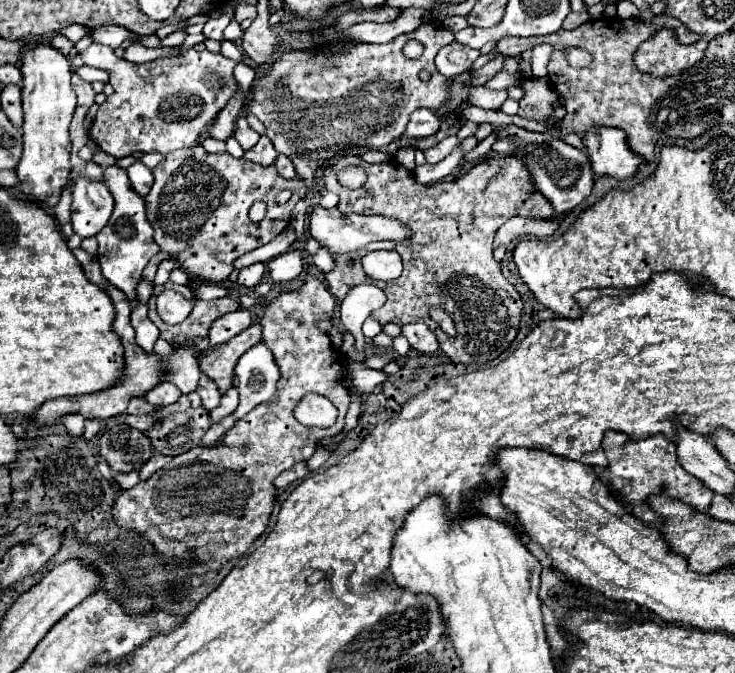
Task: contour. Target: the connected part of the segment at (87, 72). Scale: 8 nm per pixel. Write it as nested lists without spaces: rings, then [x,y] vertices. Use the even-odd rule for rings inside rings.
[[[80,66],[80,68],[76,68],[76,74],[78,74],[82,80],[86,80],[86,82],[109,81],[108,72],[98,70],[98,68],[92,68],[92,66]]]

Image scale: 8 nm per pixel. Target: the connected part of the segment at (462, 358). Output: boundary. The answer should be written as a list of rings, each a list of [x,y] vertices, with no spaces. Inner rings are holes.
[[[496,156],[496,158],[486,158],[478,164],[474,164],[462,178],[452,180],[452,182],[434,182],[428,186],[420,186],[414,182],[414,174],[410,170],[406,170],[400,164],[366,164],[364,162],[364,170],[368,180],[366,182],[390,182],[384,188],[358,188],[358,190],[350,190],[346,194],[346,202],[348,202],[348,212],[356,212],[356,214],[381,214],[384,217],[395,218],[401,220],[408,227],[408,238],[402,242],[379,241],[369,244],[364,248],[344,254],[344,256],[334,259],[334,272],[326,274],[328,280],[328,288],[330,292],[342,300],[346,298],[346,294],[362,284],[362,282],[370,282],[364,272],[362,272],[361,260],[368,252],[375,250],[396,250],[402,258],[404,264],[404,272],[400,274],[398,280],[392,282],[372,282],[378,288],[384,290],[386,294],[386,304],[378,310],[372,312],[372,318],[378,320],[380,324],[388,324],[394,322],[398,326],[410,324],[410,322],[422,322],[426,324],[438,338],[440,344],[440,352],[446,354],[452,362],[460,362],[460,364],[486,364],[494,358],[498,358],[508,346],[510,342],[516,338],[518,334],[518,324],[520,324],[520,314],[522,314],[522,298],[516,292],[516,288],[502,276],[498,262],[492,258],[492,240],[494,240],[494,232],[510,218],[510,216],[528,216],[528,218],[552,218],[556,212],[548,212],[550,202],[538,194],[534,190],[534,186],[530,184],[528,178],[528,170],[524,168],[522,160],[514,158],[514,156]],[[442,306],[452,320],[456,320],[456,338],[444,336],[444,332],[440,332],[438,324],[430,318],[430,310]]]

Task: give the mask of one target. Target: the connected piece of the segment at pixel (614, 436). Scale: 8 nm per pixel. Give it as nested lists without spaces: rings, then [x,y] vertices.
[[[606,432],[602,440],[602,448],[606,452],[608,466],[600,470],[600,478],[602,482],[610,484],[610,488],[618,492],[618,496],[628,500],[632,508],[644,504],[650,494],[664,494],[674,500],[686,502],[698,508],[700,512],[708,510],[714,492],[680,466],[678,456],[676,456],[676,444],[670,442],[664,434],[654,434],[644,440],[632,442],[622,432]]]

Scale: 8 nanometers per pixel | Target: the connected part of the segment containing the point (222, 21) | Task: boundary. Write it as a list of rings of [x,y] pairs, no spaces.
[[[230,3],[226,4],[225,9],[222,9],[222,15],[217,18],[210,18],[203,28],[203,34],[207,39],[216,39],[223,41],[223,30],[227,27],[234,14],[234,8]]]

